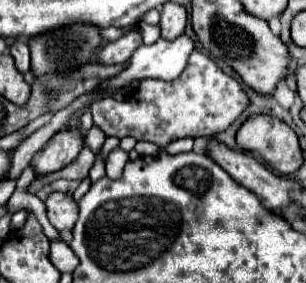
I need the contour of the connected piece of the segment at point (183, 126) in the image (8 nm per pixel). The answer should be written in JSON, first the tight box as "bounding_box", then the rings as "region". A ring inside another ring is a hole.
{"bounding_box":[90,51,248,147],"region":[[[194,51],[188,57],[188,65],[176,81],[148,79],[140,81],[138,91],[124,99],[100,99],[90,111],[94,125],[104,131],[104,135],[126,137],[132,135],[138,141],[152,141],[158,147],[166,147],[174,139],[182,137],[210,137],[224,131],[238,115],[246,109],[248,95],[238,85],[236,79],[222,73],[222,69],[202,51]]]}

